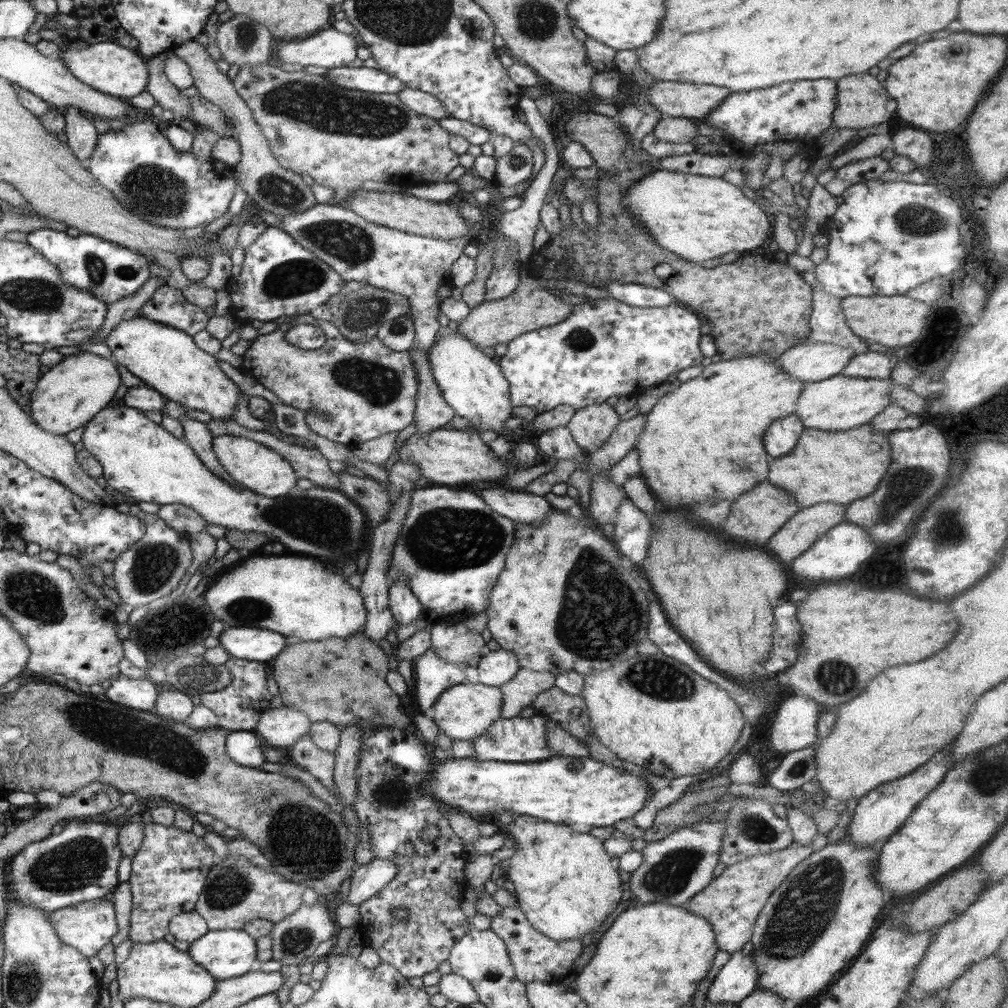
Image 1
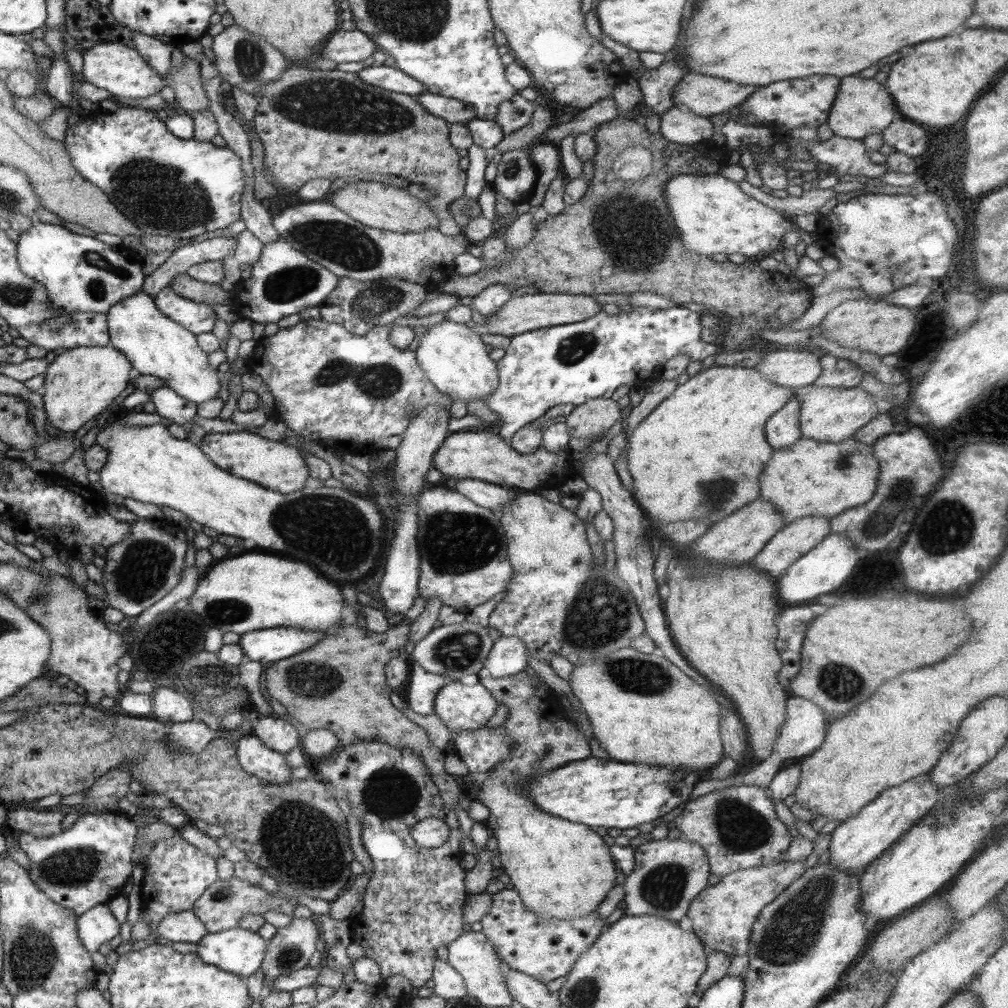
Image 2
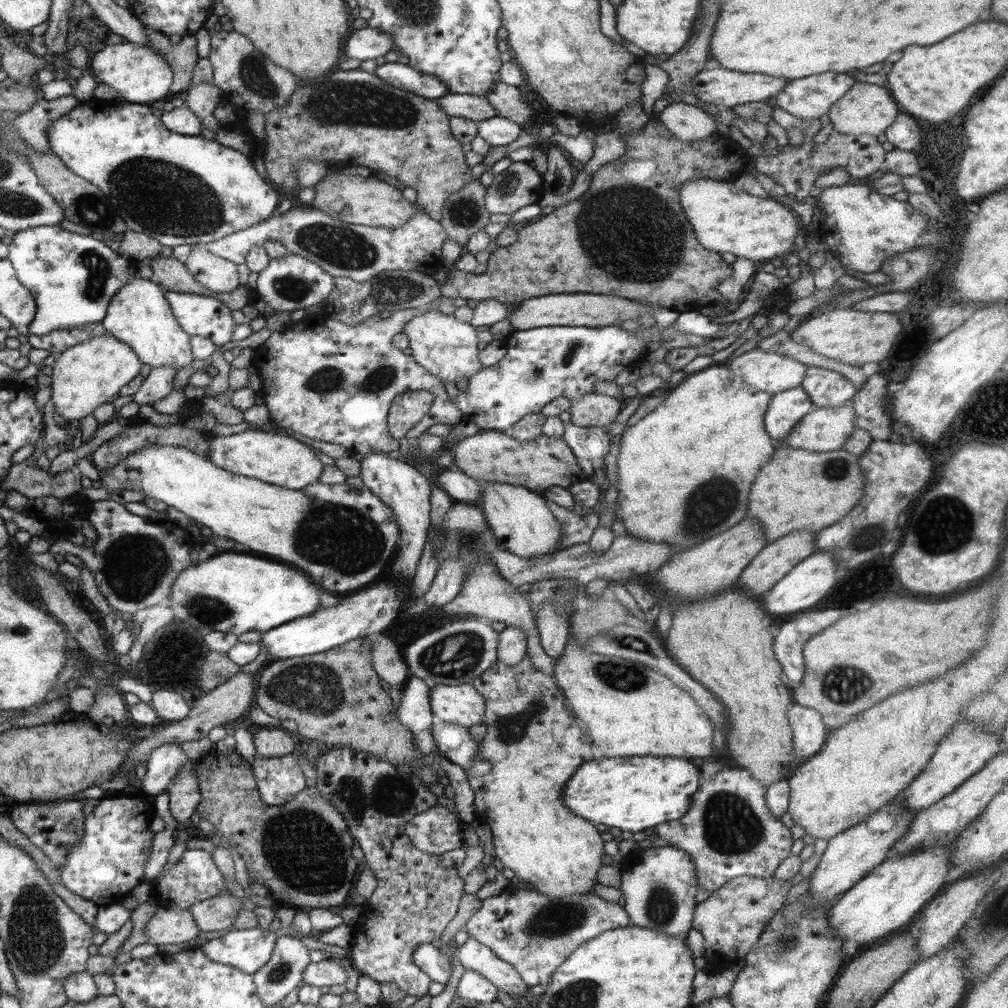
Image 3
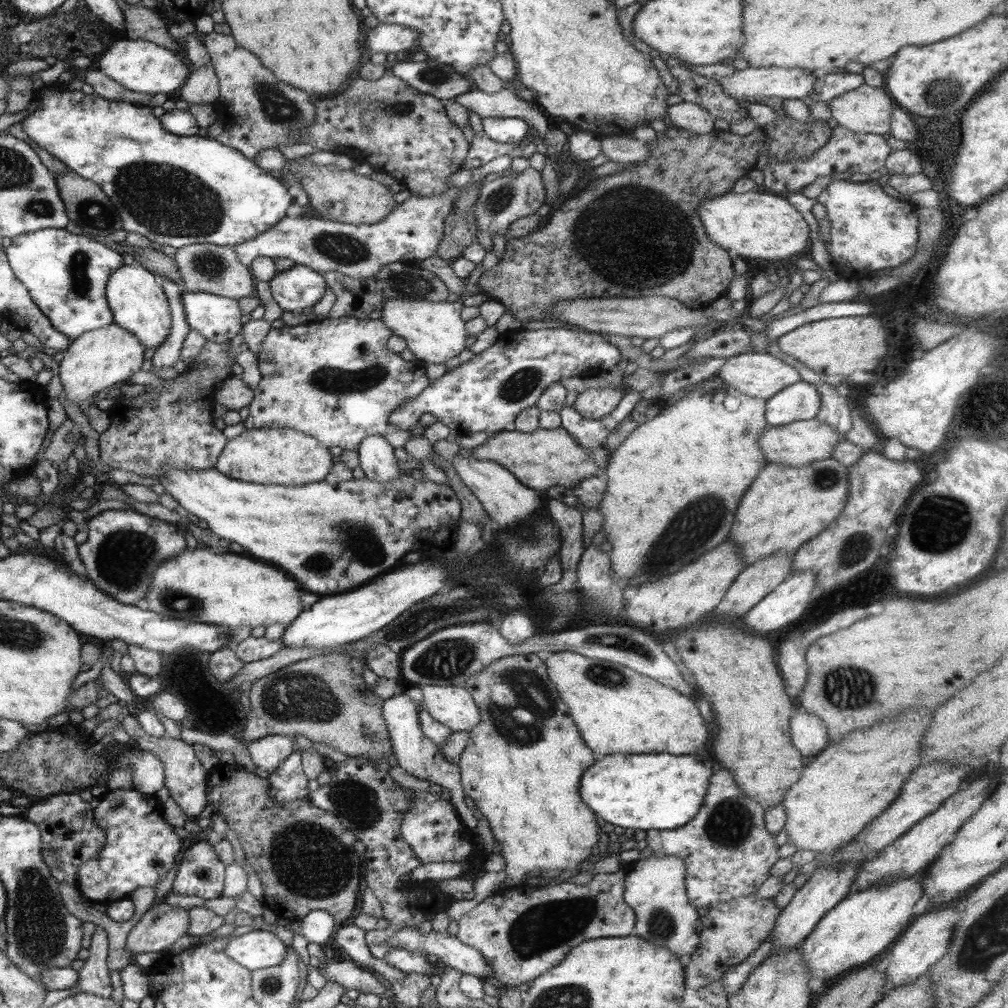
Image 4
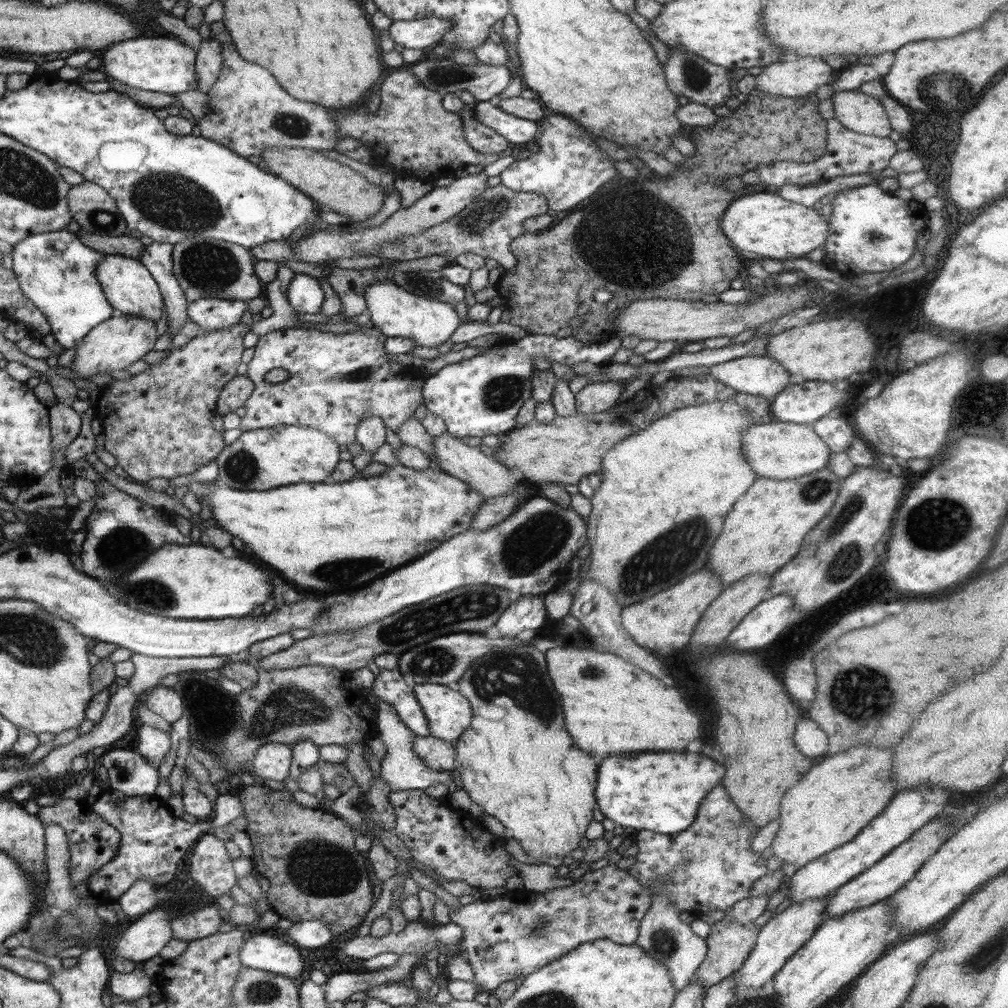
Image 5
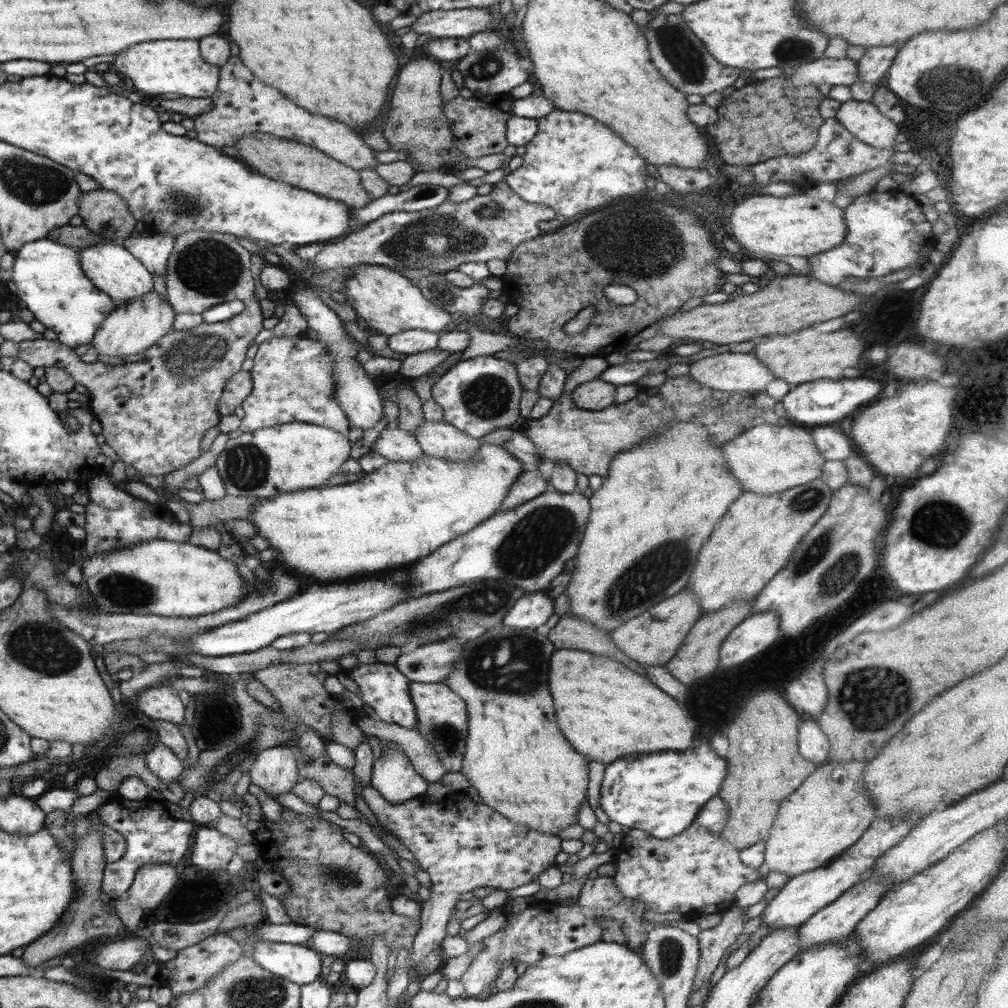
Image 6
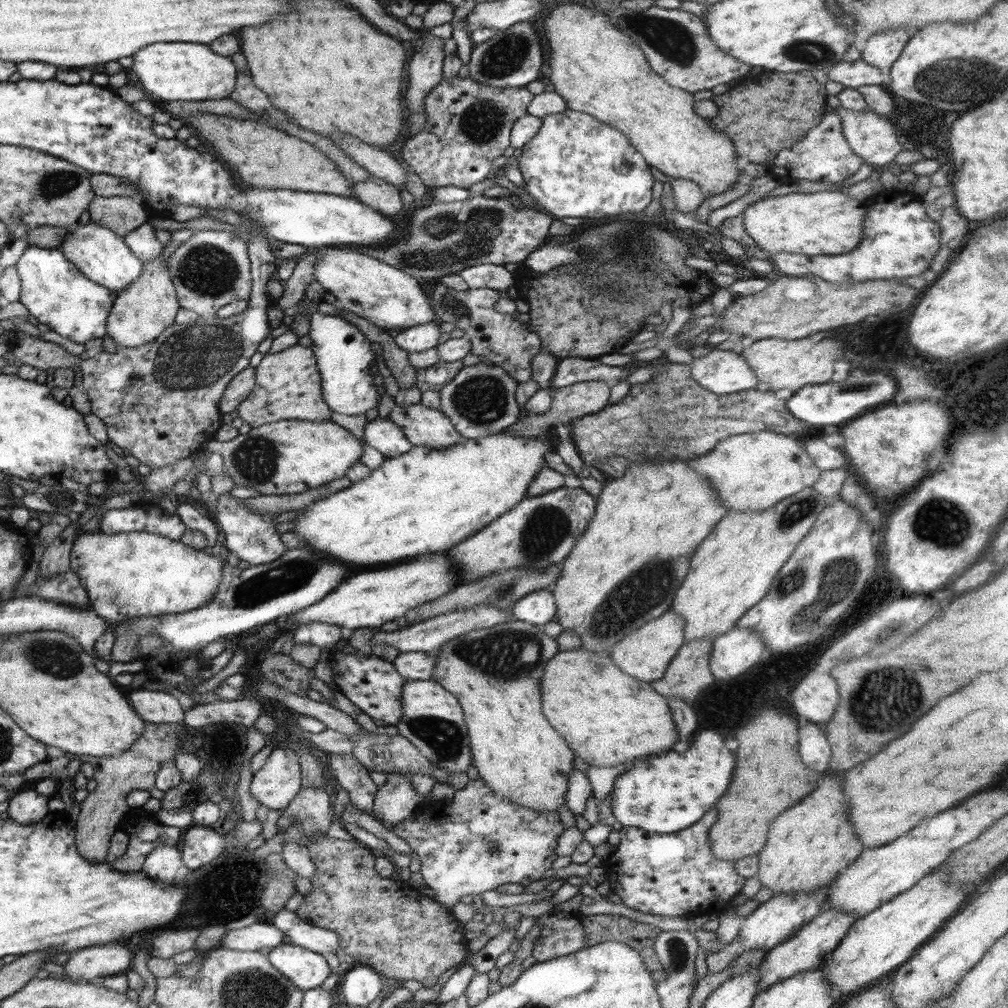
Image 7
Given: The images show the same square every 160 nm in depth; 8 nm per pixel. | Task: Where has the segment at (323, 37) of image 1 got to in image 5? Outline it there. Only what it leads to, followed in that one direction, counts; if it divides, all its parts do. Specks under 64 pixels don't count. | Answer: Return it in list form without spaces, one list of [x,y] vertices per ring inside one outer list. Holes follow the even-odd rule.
[[[430,17],[411,21],[393,21],[387,30],[396,44],[404,48],[423,50],[442,40],[446,32],[452,30],[452,23],[449,20]]]

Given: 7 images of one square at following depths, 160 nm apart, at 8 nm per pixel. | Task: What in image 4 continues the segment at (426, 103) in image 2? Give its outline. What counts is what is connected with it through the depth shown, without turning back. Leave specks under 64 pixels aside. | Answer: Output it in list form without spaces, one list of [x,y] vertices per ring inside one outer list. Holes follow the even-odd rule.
[[[510,85],[494,94],[480,88],[472,89],[453,100],[468,111],[474,111],[480,118],[519,118],[532,126],[541,137],[549,131],[548,118],[540,113],[540,109],[530,106],[529,102],[516,95]]]

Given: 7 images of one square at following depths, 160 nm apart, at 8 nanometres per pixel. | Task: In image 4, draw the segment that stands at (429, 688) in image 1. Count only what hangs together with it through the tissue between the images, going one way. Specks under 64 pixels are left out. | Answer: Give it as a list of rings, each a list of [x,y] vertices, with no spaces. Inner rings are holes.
[[[398,692],[393,697],[383,700],[383,718],[386,722],[386,728],[389,730],[389,737],[393,744],[393,752],[401,766],[406,772],[420,778],[428,780],[430,783],[448,788],[451,794],[450,801],[456,809],[461,822],[473,829],[478,826],[478,818],[474,816],[474,811],[466,806],[464,802],[465,790],[461,783],[460,769],[457,764],[450,762],[445,754],[428,738],[422,728],[420,728],[419,706],[421,706],[419,697],[411,697],[408,693]]]

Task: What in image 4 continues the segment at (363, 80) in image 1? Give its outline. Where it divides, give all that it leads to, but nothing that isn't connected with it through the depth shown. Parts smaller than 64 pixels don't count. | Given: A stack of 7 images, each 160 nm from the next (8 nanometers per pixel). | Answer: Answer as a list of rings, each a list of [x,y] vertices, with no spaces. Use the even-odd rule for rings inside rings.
[[[429,59],[421,62],[396,60],[388,67],[394,76],[408,86],[443,101],[453,100],[460,94],[466,94],[466,91],[478,89],[472,80],[455,72],[449,64],[438,64]]]

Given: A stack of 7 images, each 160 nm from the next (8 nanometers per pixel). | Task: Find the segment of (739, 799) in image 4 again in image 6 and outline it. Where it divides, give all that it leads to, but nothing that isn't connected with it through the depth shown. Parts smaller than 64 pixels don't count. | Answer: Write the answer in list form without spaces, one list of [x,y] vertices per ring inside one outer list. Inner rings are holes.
[[[712,798],[702,806],[698,812],[698,818],[692,822],[688,830],[672,838],[662,840],[648,834],[645,830],[632,828],[623,837],[622,845],[616,849],[618,857],[616,864],[618,870],[613,876],[620,893],[626,898],[642,901],[647,908],[654,912],[664,914],[665,912],[696,912],[696,914],[712,914],[712,912],[723,912],[734,905],[736,891],[749,882],[757,881],[760,872],[746,866],[740,858],[740,851],[730,846],[730,843],[721,837],[722,828],[728,822],[728,806],[722,798]]]

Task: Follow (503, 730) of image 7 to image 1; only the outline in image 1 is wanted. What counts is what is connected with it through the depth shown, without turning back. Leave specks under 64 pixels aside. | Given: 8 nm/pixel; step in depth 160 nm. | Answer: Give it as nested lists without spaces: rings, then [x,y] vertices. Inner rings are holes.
[[[546,720],[546,740],[547,745],[553,750],[555,756],[585,758],[591,756],[588,744],[585,745],[567,730],[562,729],[558,722]],[[512,813],[514,819],[512,825],[498,825],[511,836],[512,845],[518,844],[514,855],[507,860],[509,867],[506,877],[515,886],[514,894],[519,900],[519,907],[526,920],[544,937],[556,942],[582,940],[584,935],[597,932],[618,906],[622,898],[621,886],[625,881],[625,876],[618,872],[618,866],[606,852],[603,842],[590,833],[573,831],[570,825],[554,824],[540,818]]]

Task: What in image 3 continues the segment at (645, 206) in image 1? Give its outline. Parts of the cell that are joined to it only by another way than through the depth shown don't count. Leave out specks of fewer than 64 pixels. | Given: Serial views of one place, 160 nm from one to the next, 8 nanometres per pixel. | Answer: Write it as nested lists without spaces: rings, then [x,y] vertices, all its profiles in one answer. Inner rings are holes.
[[[699,178],[679,187],[679,201],[689,223],[694,226],[698,242],[714,252],[730,252],[753,261],[769,262],[782,252],[796,249],[795,238],[800,217],[789,206],[769,198],[758,198],[740,190],[734,181]]]

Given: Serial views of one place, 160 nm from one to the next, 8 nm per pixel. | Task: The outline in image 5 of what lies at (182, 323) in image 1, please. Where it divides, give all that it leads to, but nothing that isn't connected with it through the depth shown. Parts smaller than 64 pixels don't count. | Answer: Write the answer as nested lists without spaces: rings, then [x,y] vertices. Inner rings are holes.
[[[201,298],[187,304],[188,318],[203,331],[222,330],[238,324],[246,312],[247,301]]]

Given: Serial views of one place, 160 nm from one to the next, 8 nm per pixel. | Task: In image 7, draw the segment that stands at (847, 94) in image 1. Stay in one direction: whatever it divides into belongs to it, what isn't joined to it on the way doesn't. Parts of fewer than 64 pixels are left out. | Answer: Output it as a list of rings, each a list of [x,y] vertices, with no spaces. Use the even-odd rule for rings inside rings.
[[[838,106],[834,110],[841,118],[841,129],[851,149],[872,167],[884,166],[902,150],[896,139],[896,128],[884,115],[872,109],[846,110]]]

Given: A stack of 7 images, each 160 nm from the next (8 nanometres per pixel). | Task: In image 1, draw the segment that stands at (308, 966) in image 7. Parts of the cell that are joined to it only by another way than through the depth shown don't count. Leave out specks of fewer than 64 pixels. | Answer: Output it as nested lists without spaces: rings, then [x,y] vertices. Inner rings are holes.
[[[242,930],[210,931],[188,948],[194,962],[206,968],[218,981],[245,976],[256,969],[256,940]]]

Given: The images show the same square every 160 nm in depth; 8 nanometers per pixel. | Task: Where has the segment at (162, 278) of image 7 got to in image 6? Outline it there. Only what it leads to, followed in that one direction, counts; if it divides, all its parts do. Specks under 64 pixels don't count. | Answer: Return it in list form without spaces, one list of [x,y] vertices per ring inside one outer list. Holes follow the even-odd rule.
[[[151,290],[145,296],[134,298],[129,304],[117,305],[113,312],[105,318],[104,324],[97,330],[96,336],[92,338],[91,344],[93,347],[90,356],[95,358],[100,354],[100,356],[120,358],[144,352],[172,331],[176,316],[170,303],[164,301],[154,290]]]

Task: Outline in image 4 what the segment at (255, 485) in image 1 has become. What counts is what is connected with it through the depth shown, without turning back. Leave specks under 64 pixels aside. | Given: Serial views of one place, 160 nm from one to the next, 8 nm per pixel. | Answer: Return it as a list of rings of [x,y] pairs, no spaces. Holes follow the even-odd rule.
[[[253,428],[228,439],[215,469],[240,482],[294,487],[325,481],[334,465],[333,457],[329,448],[321,446],[316,438],[297,430]]]

